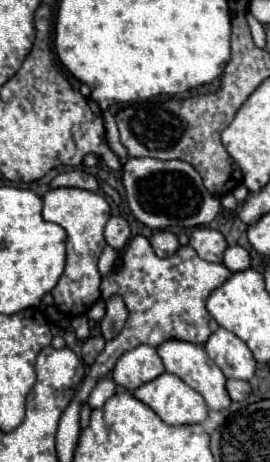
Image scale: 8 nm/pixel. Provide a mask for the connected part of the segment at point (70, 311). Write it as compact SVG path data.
M51 189L43 197L43 219L61 225L67 231L67 263L53 293L55 307L67 317L83 315L99 299L101 275L97 271L97 259L103 251L103 227L111 215L109 203L103 195L85 189Z

